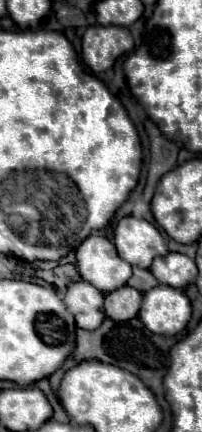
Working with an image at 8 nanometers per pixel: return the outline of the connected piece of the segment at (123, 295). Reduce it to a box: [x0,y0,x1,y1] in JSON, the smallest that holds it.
[105,287,141,321]

